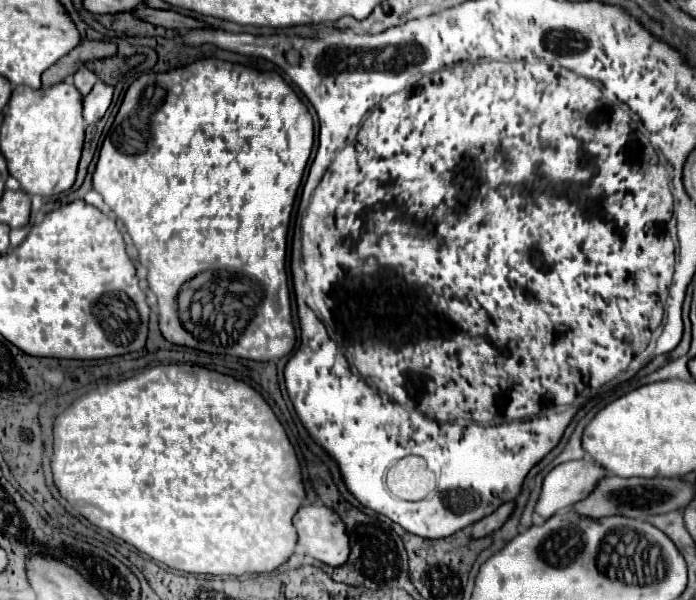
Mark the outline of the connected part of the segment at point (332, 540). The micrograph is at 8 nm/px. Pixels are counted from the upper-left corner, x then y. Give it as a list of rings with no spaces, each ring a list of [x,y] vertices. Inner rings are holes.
[[[313,504],[303,506],[295,514],[293,524],[299,532],[299,544],[311,558],[329,566],[341,566],[347,562],[351,552],[349,534],[335,510]]]

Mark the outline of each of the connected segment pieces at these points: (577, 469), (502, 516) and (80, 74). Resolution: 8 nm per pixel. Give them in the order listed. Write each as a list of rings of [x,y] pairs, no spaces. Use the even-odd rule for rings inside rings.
[[[591,458],[571,460],[555,466],[543,480],[543,492],[535,512],[547,520],[555,512],[581,502],[593,492],[593,486],[597,486],[605,474],[605,468],[599,468]]]
[[[507,502],[507,504],[503,504],[503,506],[499,506],[493,514],[489,514],[489,516],[485,516],[483,520],[479,520],[477,524],[473,524],[471,526],[471,532],[473,532],[473,536],[477,536],[477,538],[483,538],[483,536],[489,536],[489,534],[493,534],[495,530],[499,530],[507,520],[509,520],[509,516],[513,514],[513,510],[515,510],[515,502]]]
[[[81,66],[81,68],[75,72],[75,86],[77,86],[77,90],[79,90],[83,96],[87,96],[87,94],[91,92],[91,88],[93,88],[95,82],[97,82],[97,74],[95,74],[93,70],[89,70],[89,68]]]

